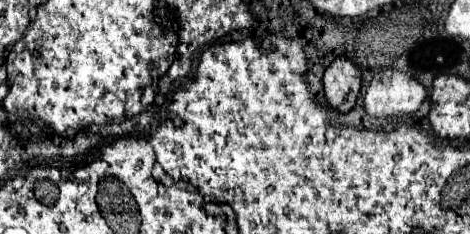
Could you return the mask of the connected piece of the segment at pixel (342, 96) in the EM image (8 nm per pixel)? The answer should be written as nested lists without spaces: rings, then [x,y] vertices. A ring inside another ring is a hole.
[[[337,58],[323,76],[327,104],[337,112],[349,112],[355,106],[361,88],[359,70],[345,58]]]

